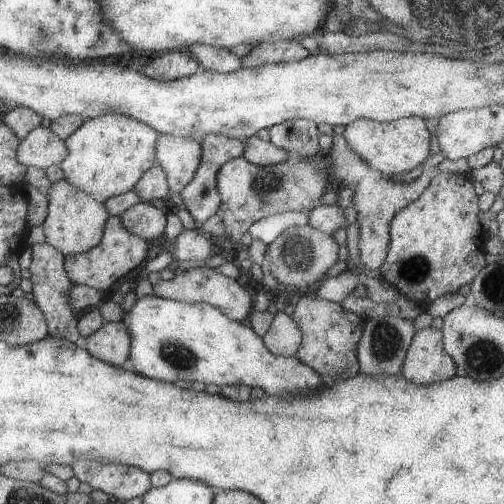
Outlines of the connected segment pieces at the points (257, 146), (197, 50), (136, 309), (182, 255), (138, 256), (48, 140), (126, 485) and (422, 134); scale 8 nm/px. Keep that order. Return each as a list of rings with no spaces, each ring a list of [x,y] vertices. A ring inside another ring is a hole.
[[[251,135],[241,142],[244,144],[243,156],[250,163],[262,167],[285,163],[290,158],[286,150],[276,147],[271,141],[261,140],[256,135]]]
[[[195,43],[190,44],[186,50],[200,64],[200,68],[205,71],[230,73],[241,68],[240,58],[231,54],[228,49]]]
[[[151,295],[138,298],[133,306],[122,316],[130,338],[128,368],[147,378],[177,382],[177,380],[197,380],[203,384],[245,385],[249,388],[261,388],[263,394],[277,396],[281,392],[293,390],[309,394],[317,386],[327,381],[321,378],[311,367],[293,357],[282,357],[271,354],[262,338],[259,338],[246,322],[229,320],[219,309],[205,303],[186,303],[164,299]]]
[[[182,229],[171,245],[167,240],[165,241],[165,251],[170,251],[173,265],[184,261],[195,263],[198,260],[208,260],[216,254],[209,239],[205,234],[199,234],[197,229]]]
[[[109,215],[97,246],[77,255],[65,256],[64,269],[72,284],[85,285],[103,291],[118,278],[133,270],[145,256],[147,256],[147,242],[125,230],[117,215]]]
[[[37,125],[19,141],[16,159],[20,165],[31,168],[47,168],[59,164],[67,156],[64,141],[57,138],[48,127]]]
[[[75,460],[71,468],[79,482],[85,482],[92,489],[101,490],[108,497],[115,496],[122,502],[144,495],[151,488],[150,474],[137,468],[85,460]]]
[[[419,117],[400,118],[388,123],[378,123],[369,119],[355,119],[344,126],[344,139],[358,157],[371,168],[388,177],[395,174],[417,172],[429,154],[431,134],[425,122]]]

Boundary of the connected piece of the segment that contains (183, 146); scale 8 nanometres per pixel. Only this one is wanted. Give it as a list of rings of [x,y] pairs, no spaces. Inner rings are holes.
[[[158,133],[155,156],[156,164],[165,173],[168,189],[180,194],[183,187],[191,182],[198,167],[201,156],[200,141]]]

